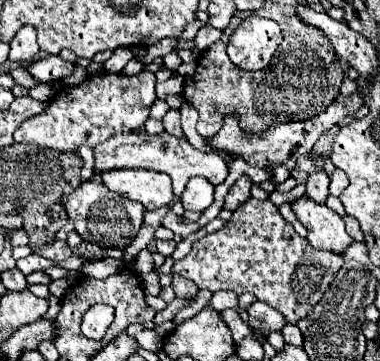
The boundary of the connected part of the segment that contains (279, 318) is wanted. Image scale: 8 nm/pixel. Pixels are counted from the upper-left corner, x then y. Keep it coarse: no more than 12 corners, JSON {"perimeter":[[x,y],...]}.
{"perimeter":[[261,303],[249,307],[249,327],[265,337],[287,323],[277,309]]}

